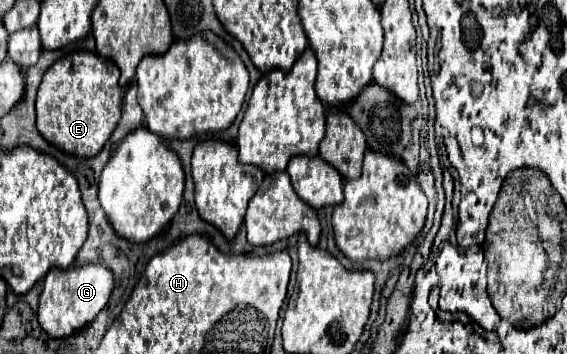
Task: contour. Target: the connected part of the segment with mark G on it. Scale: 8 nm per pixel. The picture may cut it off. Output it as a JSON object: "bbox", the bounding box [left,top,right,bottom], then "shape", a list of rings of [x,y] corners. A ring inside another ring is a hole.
{"bbox":[39,264,113,338],"shape":[[[73,264],[69,268],[51,268],[43,282],[39,298],[39,324],[51,338],[69,336],[83,326],[89,326],[93,318],[105,308],[113,292],[113,272],[103,264]]]}

